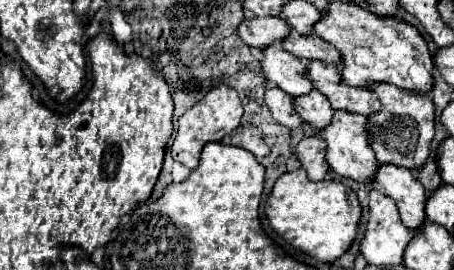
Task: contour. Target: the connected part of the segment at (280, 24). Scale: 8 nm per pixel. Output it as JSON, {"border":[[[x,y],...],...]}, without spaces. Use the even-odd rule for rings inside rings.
{"border":[[[269,16],[269,18],[249,18],[239,26],[241,40],[251,48],[265,50],[275,42],[283,42],[291,36],[289,24],[283,18]]]}

